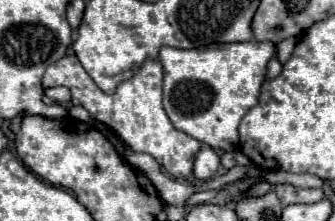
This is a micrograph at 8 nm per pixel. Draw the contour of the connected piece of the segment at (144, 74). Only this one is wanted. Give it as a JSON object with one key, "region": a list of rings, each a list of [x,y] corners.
{"region":[[[66,55],[46,69],[42,87],[68,87],[72,91],[72,105],[82,105],[96,121],[108,125],[134,151],[152,155],[160,163],[160,167],[164,167],[174,179],[184,179],[192,173],[194,157],[200,151],[200,143],[194,137],[188,137],[186,133],[174,129],[174,125],[168,121],[168,115],[162,109],[162,75],[164,73],[160,61],[148,59],[134,73],[134,77],[122,81],[114,93],[102,93],[102,89],[88,77],[80,61],[76,61],[76,55]]]}

